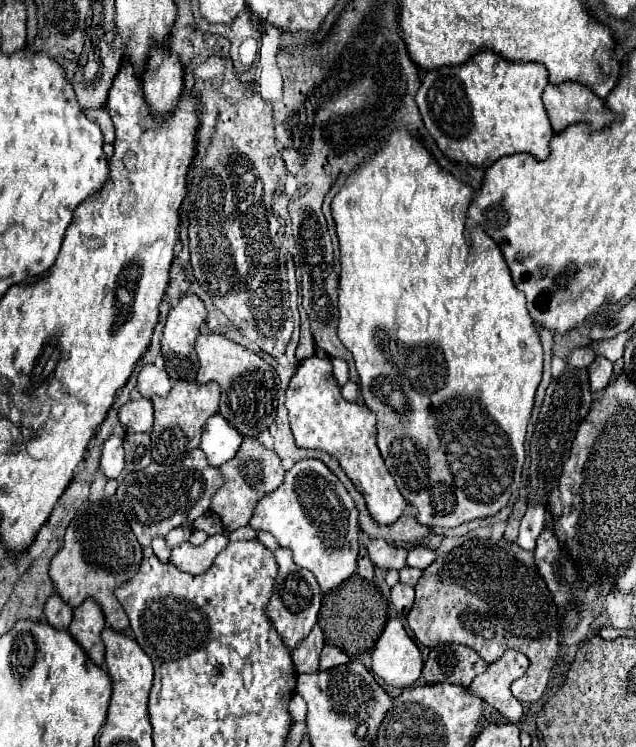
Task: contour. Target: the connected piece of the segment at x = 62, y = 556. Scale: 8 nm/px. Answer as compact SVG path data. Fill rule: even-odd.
M105 498L97 504L87 504L73 520L71 524L67 526L67 532L65 532L65 538L63 538L63 546L61 550L53 556L51 560L51 568L49 568L49 576L59 592L59 596L73 608L77 608L85 598L95 598L99 602L99 606L103 608L103 614L105 614L105 620L107 624L113 628L113 630L125 630L129 628L129 618L127 614L123 612L121 604L115 600L115 594L113 590L119 588L121 584L125 584L127 580L133 578L133 572L139 572L139 566L141 566L141 560L143 560L143 550L141 546L137 544L137 538L119 506L119 502L115 502L113 498Z

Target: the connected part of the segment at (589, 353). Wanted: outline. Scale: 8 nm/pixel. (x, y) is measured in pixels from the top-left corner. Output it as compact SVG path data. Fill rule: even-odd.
M587 347L584 349L572 350L567 363L577 368L587 368L596 358L596 354L592 348Z

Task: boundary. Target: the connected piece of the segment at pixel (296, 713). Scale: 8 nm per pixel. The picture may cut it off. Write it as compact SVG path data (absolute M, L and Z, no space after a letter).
M295 694L289 704L289 712L294 722L305 721L307 715L307 707L303 698L299 694Z

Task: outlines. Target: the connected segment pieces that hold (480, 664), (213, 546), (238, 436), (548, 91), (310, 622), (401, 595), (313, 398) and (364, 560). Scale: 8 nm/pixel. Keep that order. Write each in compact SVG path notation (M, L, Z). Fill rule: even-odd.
M441 644L429 652L423 676L427 682L449 682L467 688L477 674L487 670L487 666L489 664L467 646Z
M227 534L209 536L205 540L205 544L201 544L201 546L183 542L181 546L171 550L171 564L189 574L203 574L211 568L215 556L227 546L227 542L229 542Z
M213 414L203 426L201 450L207 454L209 464L221 466L231 460L243 442L243 434L233 428L221 414Z
M567 82L559 86L549 84L543 92L543 104L545 104L545 110L549 114L549 120L555 132L563 132L567 126L577 124L577 122L589 124L591 130L603 130L613 122L613 112L609 112L605 102L599 96L595 96L589 88L575 84L575 82Z
M277 548L275 552L275 560L277 560L277 576L275 576L275 584L273 584L273 594L267 602L267 618L271 620L273 628L279 632L283 644L293 652L297 648L297 644L311 632L311 628L317 624L317 614L319 614L319 608L321 608L321 588L315 580L315 576L305 570L305 568L299 568L295 562L293 562L293 552L289 552L289 548Z
M395 584L391 588L391 604L395 606L395 610L399 614L407 614L411 608L413 608L413 600L415 600L415 592L411 586L405 586L405 584Z
M317 356L303 360L289 382L285 404L297 448L317 448L333 454L355 488L363 494L371 518L377 520L377 524L395 524L403 516L407 502L397 490L377 448L375 414L367 406L347 402L341 396L341 386L331 372L331 360Z
M363 544L359 546L357 574L359 574L361 578L365 578L365 580L373 580L373 578L375 578L375 574L373 574L373 562L369 560L369 556L367 556L367 550L365 550L365 546L363 546Z

